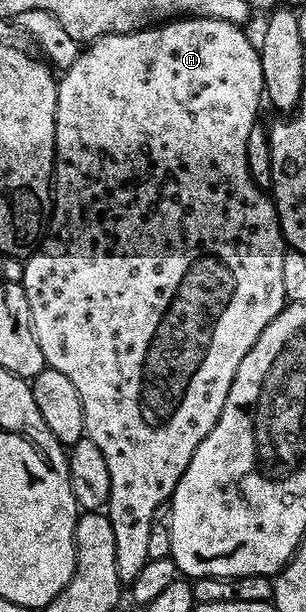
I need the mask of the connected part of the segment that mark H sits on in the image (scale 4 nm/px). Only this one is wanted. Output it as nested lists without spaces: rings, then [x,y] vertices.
[[[189,16],[189,17],[187,17],[187,18],[173,18],[173,19],[171,19],[171,20],[169,20],[169,21],[167,21],[167,22],[165,22],[165,23],[163,23],[163,24],[161,24],[161,25],[159,25],[159,26],[153,26],[153,27],[151,27],[151,28],[137,28],[137,29],[136,29],[136,31],[135,31],[135,32],[115,32],[115,33],[114,33],[114,34],[110,34],[110,35],[109,35],[109,36],[100,36],[100,37],[99,37],[99,38],[98,38],[98,39],[97,39],[97,40],[93,40],[93,41],[91,41],[91,43],[89,43],[89,44],[88,44],[88,45],[87,45],[87,47],[85,47],[85,48],[84,48],[84,49],[83,49],[83,50],[81,50],[81,51],[80,51],[80,53],[78,53],[78,54],[77,54],[77,58],[76,58],[76,59],[75,59],[75,60],[74,60],[74,64],[73,64],[73,65],[72,65],[72,66],[70,66],[70,67],[69,67],[69,68],[68,68],[68,69],[66,69],[66,70],[64,70],[64,71],[63,71],[63,72],[62,72],[62,75],[61,75],[61,76],[60,76],[60,77],[59,77],[59,80],[58,80],[58,83],[57,83],[57,85],[56,85],[56,163],[55,163],[55,165],[54,165],[54,195],[53,195],[53,198],[52,198],[52,202],[51,202],[51,205],[50,205],[50,219],[49,219],[49,220],[48,220],[48,221],[47,221],[47,224],[46,224],[46,235],[45,235],[45,236],[44,236],[44,237],[43,237],[43,239],[41,239],[41,241],[40,241],[40,243],[39,243],[39,245],[38,245],[38,247],[37,247],[37,249],[36,249],[36,251],[35,251],[35,252],[33,252],[33,253],[32,253],[32,255],[31,255],[31,256],[29,256],[29,257],[27,257],[27,259],[25,259],[25,260],[24,260],[24,278],[23,278],[23,281],[22,281],[22,283],[23,283],[23,285],[24,285],[24,289],[25,289],[25,290],[26,290],[26,298],[27,298],[27,299],[28,299],[28,301],[29,301],[29,302],[30,302],[30,318],[31,318],[31,319],[32,319],[32,329],[33,329],[33,330],[34,330],[34,338],[38,338],[38,347],[39,347],[39,348],[41,348],[41,349],[42,349],[42,358],[43,358],[43,359],[44,359],[44,362],[45,362],[45,365],[47,365],[47,367],[49,367],[49,368],[53,368],[53,369],[54,369],[54,370],[59,370],[59,371],[60,371],[60,372],[61,372],[61,373],[62,373],[62,374],[66,374],[66,378],[70,378],[70,383],[72,383],[72,385],[73,385],[73,386],[74,386],[74,387],[76,387],[76,389],[78,389],[78,398],[82,398],[82,414],[83,414],[83,415],[84,415],[84,430],[85,430],[85,433],[86,433],[86,436],[87,436],[87,439],[90,439],[90,440],[92,440],[92,441],[93,441],[93,442],[94,442],[94,446],[98,446],[98,450],[102,450],[102,455],[104,455],[104,457],[106,457],[106,466],[107,466],[107,468],[108,468],[108,469],[109,469],[109,470],[110,470],[110,498],[109,498],[109,499],[108,499],[108,503],[107,503],[107,505],[106,505],[106,514],[107,514],[107,515],[108,515],[108,517],[109,517],[109,518],[110,518],[110,526],[114,526],[114,546],[115,546],[115,547],[116,547],[116,551],[117,551],[117,553],[118,553],[118,574],[119,574],[119,575],[120,575],[120,579],[121,579],[121,581],[124,581],[124,582],[131,582],[131,580],[133,580],[133,579],[134,579],[134,578],[138,578],[138,570],[142,570],[142,566],[146,566],[146,562],[147,562],[147,561],[148,561],[148,560],[149,560],[149,559],[148,559],[148,551],[149,551],[149,550],[150,550],[150,522],[151,522],[151,521],[152,521],[152,519],[153,519],[153,518],[154,518],[154,510],[155,510],[155,509],[156,509],[156,507],[158,507],[158,505],[160,505],[160,504],[167,504],[167,503],[169,503],[169,501],[171,501],[171,498],[172,498],[172,492],[173,492],[173,491],[174,491],[174,489],[175,489],[175,488],[176,488],[176,487],[177,487],[177,486],[178,486],[178,482],[179,482],[179,481],[180,481],[180,479],[181,479],[181,478],[182,478],[182,474],[183,474],[183,473],[184,473],[184,471],[185,471],[185,470],[186,470],[186,466],[190,466],[190,458],[194,458],[194,450],[198,450],[198,442],[202,442],[202,438],[206,438],[206,434],[210,434],[210,430],[214,430],[214,422],[218,422],[218,414],[222,414],[222,405],[224,405],[224,404],[225,404],[225,403],[226,403],[226,394],[230,394],[230,382],[234,382],[234,374],[238,374],[238,366],[239,366],[239,364],[240,364],[240,363],[242,363],[242,358],[246,358],[246,350],[250,350],[250,346],[254,346],[254,342],[258,342],[258,334],[259,334],[259,333],[260,333],[260,332],[261,332],[261,331],[262,331],[262,330],[266,330],[266,326],[267,326],[267,325],[268,325],[268,323],[269,323],[269,322],[271,322],[271,321],[272,321],[272,320],[273,320],[273,319],[274,319],[274,317],[276,317],[276,316],[277,316],[277,315],[278,315],[278,313],[280,313],[280,311],[282,311],[282,310],[283,310],[283,308],[284,308],[284,306],[285,306],[285,303],[286,303],[286,301],[285,301],[285,298],[284,298],[284,295],[283,295],[283,294],[281,294],[281,292],[280,292],[280,288],[281,288],[281,286],[282,286],[282,258],[283,258],[283,257],[284,257],[284,254],[285,254],[285,251],[286,251],[286,245],[285,245],[285,243],[284,243],[284,235],[283,235],[283,234],[282,234],[282,230],[281,230],[281,229],[280,229],[280,228],[279,228],[279,227],[278,227],[278,221],[277,221],[277,219],[276,219],[276,205],[275,205],[275,203],[273,203],[273,202],[274,202],[274,201],[273,201],[273,199],[272,199],[272,197],[271,197],[271,195],[269,195],[269,193],[268,193],[268,192],[267,192],[267,191],[265,191],[265,189],[262,189],[262,188],[257,188],[257,187],[255,187],[255,185],[256,185],[256,184],[255,184],[255,182],[254,182],[254,178],[253,178],[253,177],[252,177],[252,175],[251,175],[251,174],[250,174],[250,166],[249,166],[249,165],[248,165],[248,164],[246,164],[246,163],[245,163],[245,162],[244,162],[244,140],[245,140],[245,139],[246,139],[246,138],[250,138],[250,130],[251,130],[251,129],[252,129],[252,127],[254,127],[254,120],[252,120],[252,115],[254,115],[254,114],[255,114],[255,112],[256,112],[256,111],[258,111],[258,110],[259,110],[259,108],[260,108],[260,100],[261,100],[261,104],[262,104],[262,85],[261,85],[261,83],[260,83],[260,54],[259,54],[259,51],[256,51],[256,50],[254,50],[254,44],[253,44],[253,41],[252,41],[252,44],[251,44],[251,42],[250,42],[250,41],[248,41],[248,40],[247,40],[247,38],[246,38],[246,37],[244,37],[244,31],[245,31],[245,29],[244,29],[244,28],[243,28],[243,27],[241,27],[241,25],[239,25],[239,24],[231,24],[231,23],[230,23],[230,22],[226,22],[226,21],[225,21],[225,20],[219,20],[219,19],[218,19],[218,18],[210,18],[210,17],[209,17],[209,16]]]

